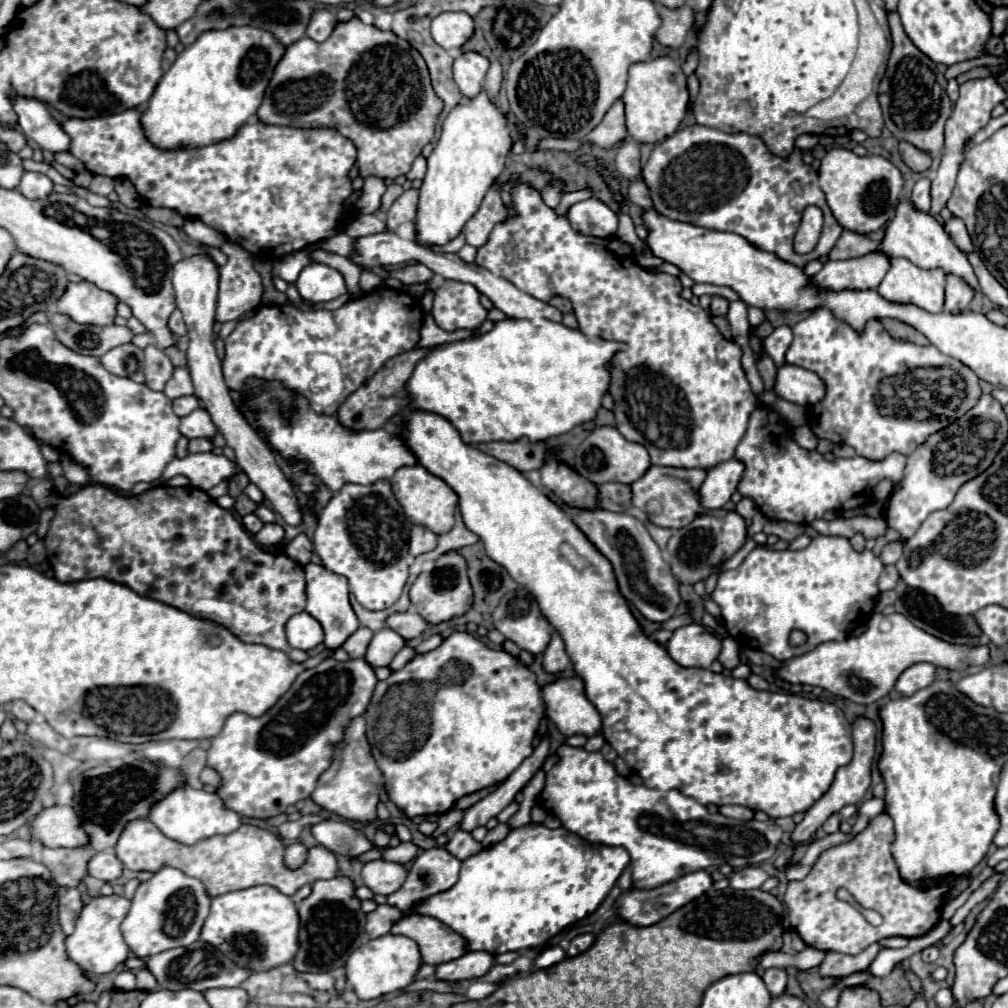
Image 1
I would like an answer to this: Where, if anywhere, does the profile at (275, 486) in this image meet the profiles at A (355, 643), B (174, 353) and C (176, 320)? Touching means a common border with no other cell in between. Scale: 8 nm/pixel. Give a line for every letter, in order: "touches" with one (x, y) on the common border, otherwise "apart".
A: apart
B: touches (186, 355)
C: touches (183, 321)

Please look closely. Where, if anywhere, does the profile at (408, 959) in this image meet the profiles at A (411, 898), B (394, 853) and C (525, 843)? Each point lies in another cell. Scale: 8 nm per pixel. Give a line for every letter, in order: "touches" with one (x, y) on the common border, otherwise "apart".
A: apart
B: apart
C: touches (380, 936)

